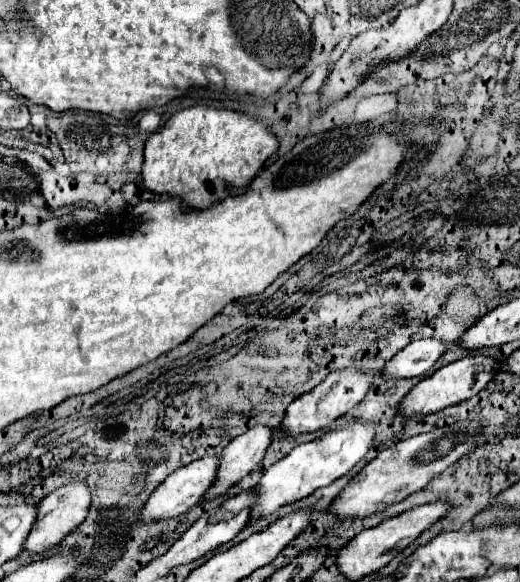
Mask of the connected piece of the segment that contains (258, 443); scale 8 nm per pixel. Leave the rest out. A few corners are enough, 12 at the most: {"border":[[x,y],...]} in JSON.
{"border":[[262,423],[222,451],[216,483],[204,499],[224,495],[262,461],[272,427]]}

